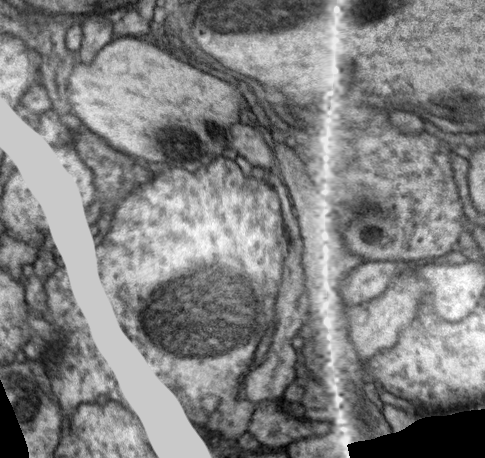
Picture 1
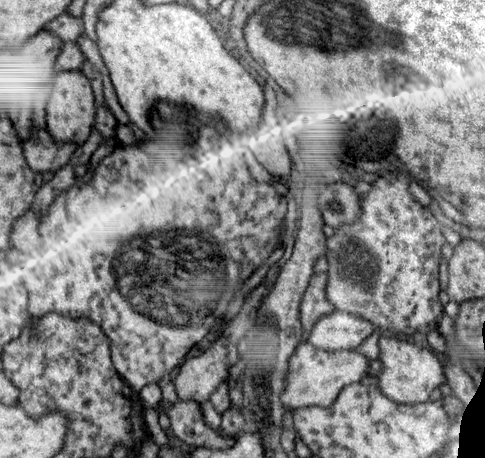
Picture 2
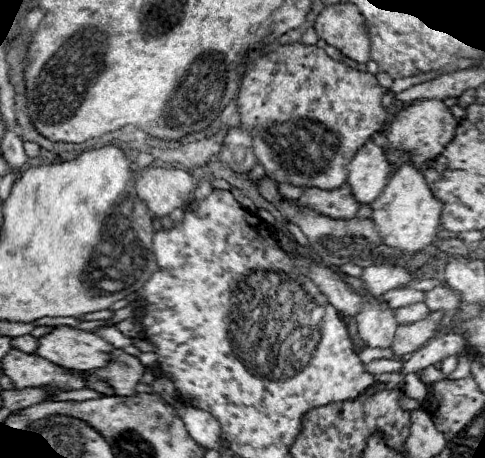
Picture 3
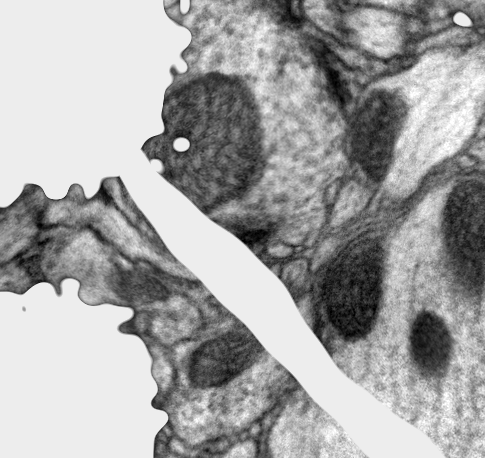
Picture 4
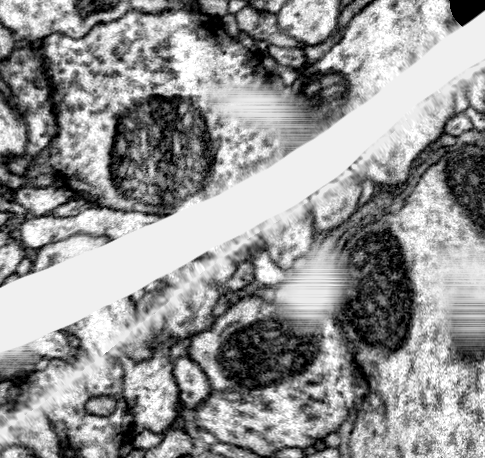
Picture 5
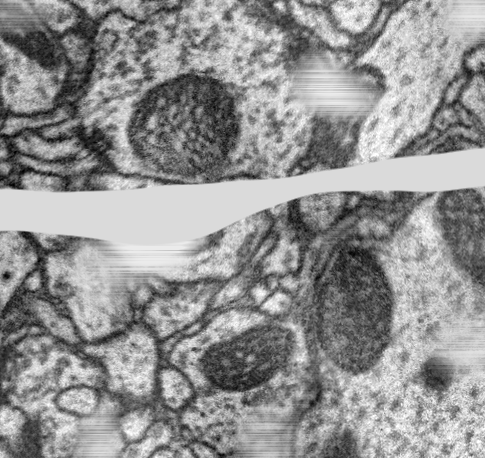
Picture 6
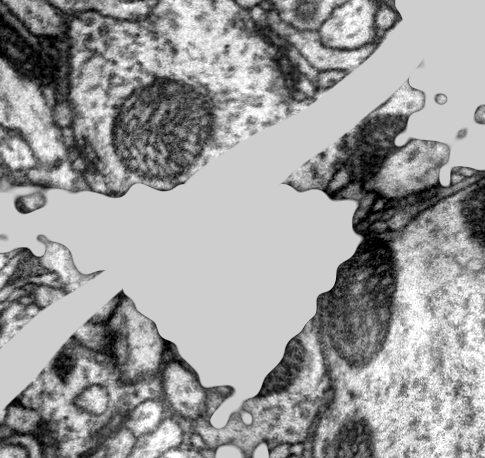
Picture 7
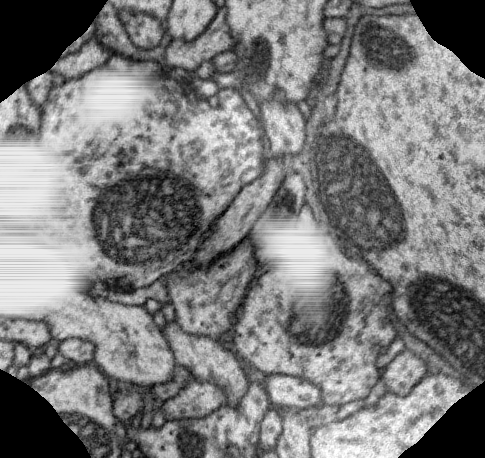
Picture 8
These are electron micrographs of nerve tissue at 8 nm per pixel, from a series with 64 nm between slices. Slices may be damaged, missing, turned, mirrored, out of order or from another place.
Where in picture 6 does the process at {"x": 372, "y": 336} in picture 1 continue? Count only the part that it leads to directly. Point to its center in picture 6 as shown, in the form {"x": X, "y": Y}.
{"x": 89, "y": 282}

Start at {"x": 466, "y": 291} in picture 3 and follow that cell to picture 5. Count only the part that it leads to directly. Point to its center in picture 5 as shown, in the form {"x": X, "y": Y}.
{"x": 53, "y": 344}

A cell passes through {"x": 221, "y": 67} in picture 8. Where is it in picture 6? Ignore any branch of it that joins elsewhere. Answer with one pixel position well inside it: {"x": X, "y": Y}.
{"x": 337, "y": 61}

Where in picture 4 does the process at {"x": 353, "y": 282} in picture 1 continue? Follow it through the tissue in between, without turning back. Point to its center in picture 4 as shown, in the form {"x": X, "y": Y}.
{"x": 158, "y": 369}

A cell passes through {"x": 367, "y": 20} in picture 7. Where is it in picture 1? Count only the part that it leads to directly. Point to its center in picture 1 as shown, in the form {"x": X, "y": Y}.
{"x": 25, "y": 208}

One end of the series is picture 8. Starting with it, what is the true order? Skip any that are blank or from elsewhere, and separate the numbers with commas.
8, 7, 6, 5, 4, 3, 2, 1

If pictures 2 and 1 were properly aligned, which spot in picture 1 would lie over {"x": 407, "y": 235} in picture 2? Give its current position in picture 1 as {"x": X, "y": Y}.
{"x": 414, "y": 164}

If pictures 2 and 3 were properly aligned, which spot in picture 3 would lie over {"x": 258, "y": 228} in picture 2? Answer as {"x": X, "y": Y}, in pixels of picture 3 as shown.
{"x": 242, "y": 229}

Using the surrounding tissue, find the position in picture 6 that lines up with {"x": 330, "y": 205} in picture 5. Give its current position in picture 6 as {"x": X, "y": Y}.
{"x": 314, "y": 214}

